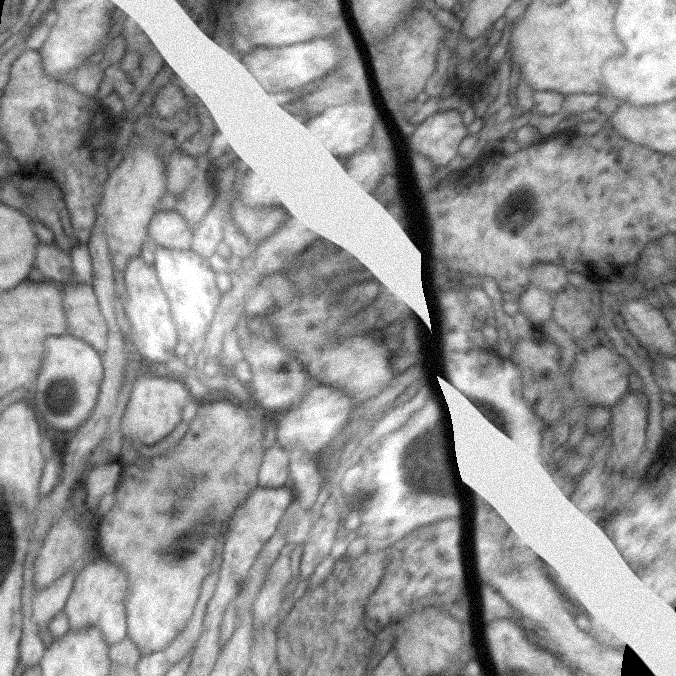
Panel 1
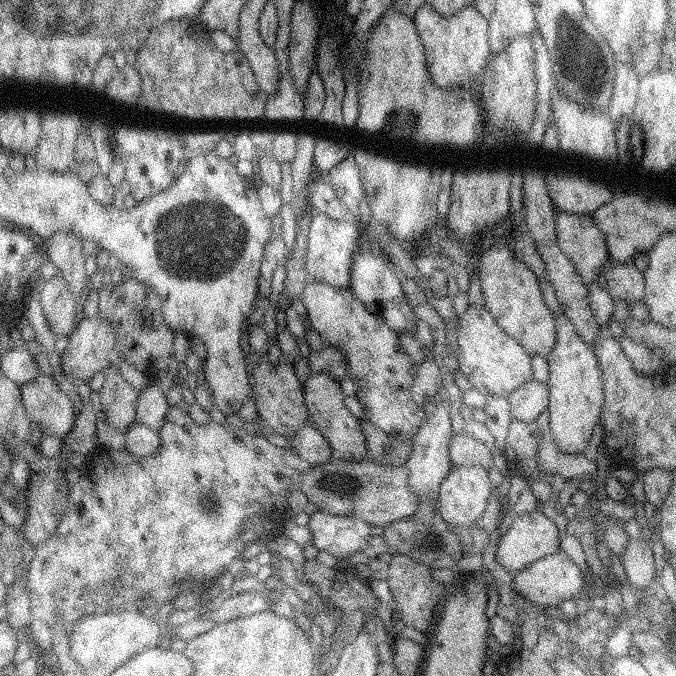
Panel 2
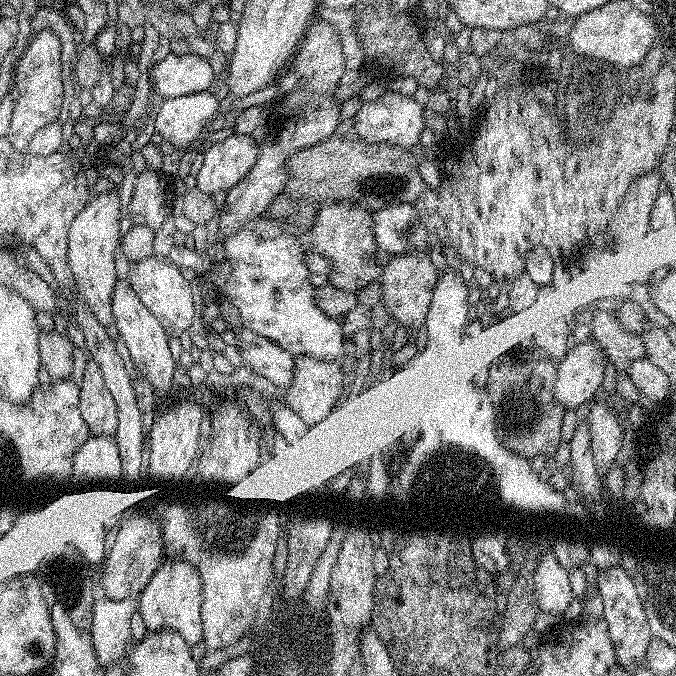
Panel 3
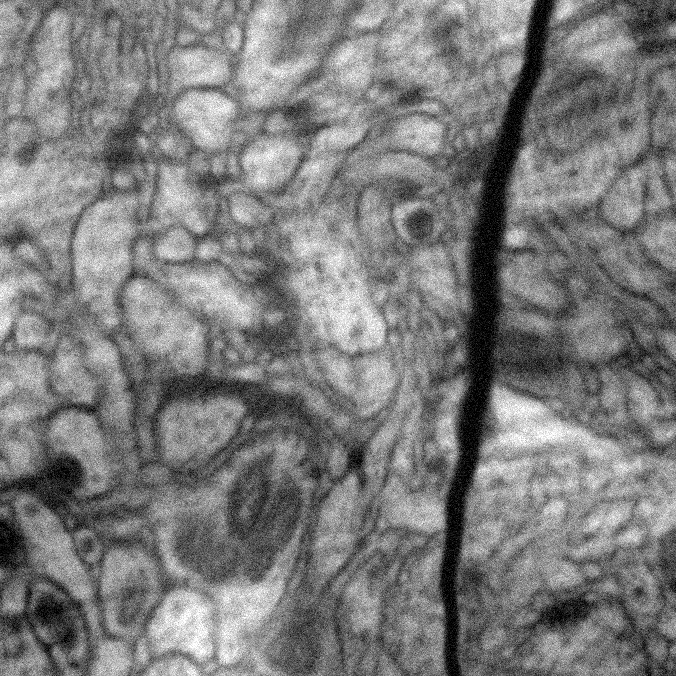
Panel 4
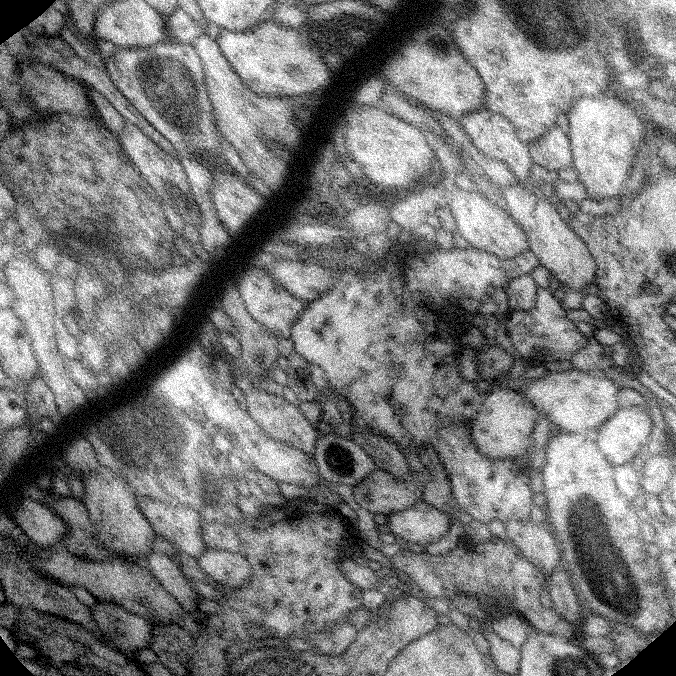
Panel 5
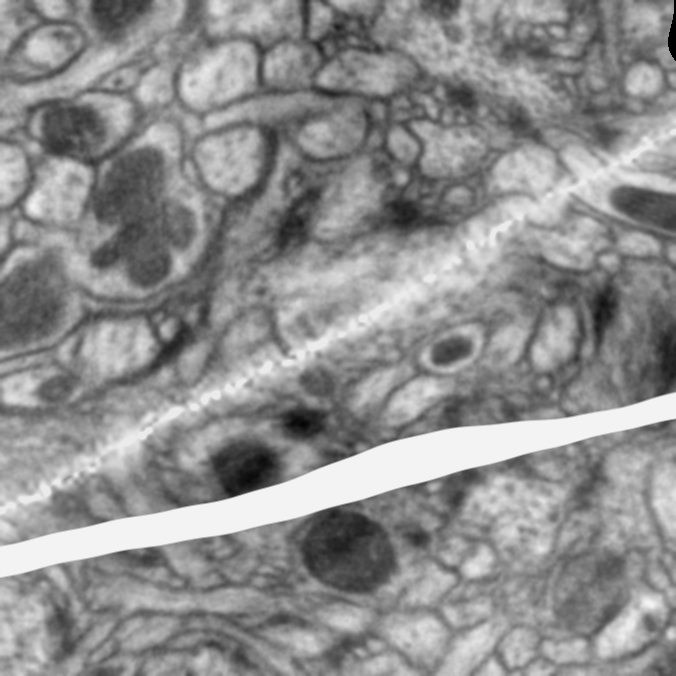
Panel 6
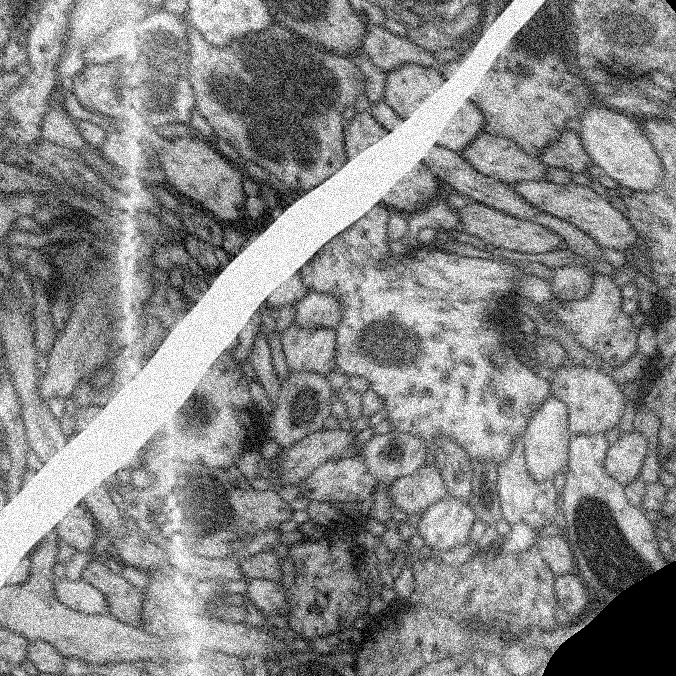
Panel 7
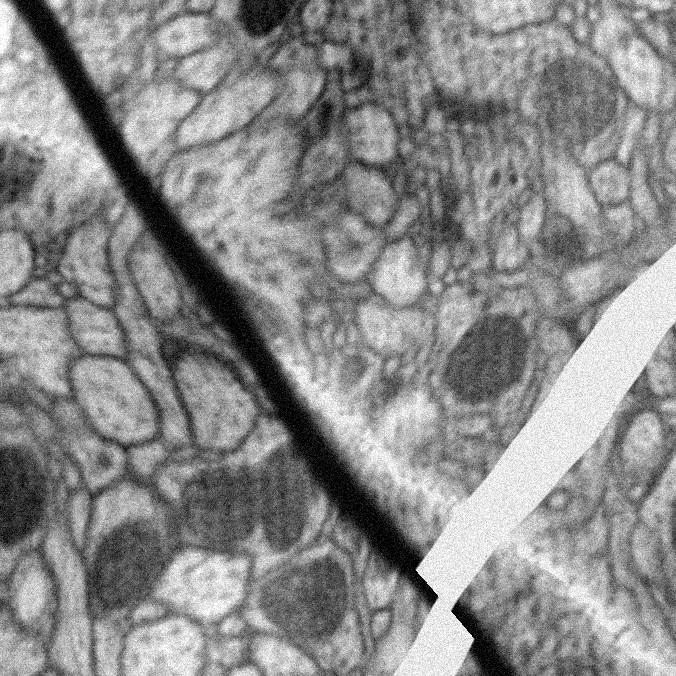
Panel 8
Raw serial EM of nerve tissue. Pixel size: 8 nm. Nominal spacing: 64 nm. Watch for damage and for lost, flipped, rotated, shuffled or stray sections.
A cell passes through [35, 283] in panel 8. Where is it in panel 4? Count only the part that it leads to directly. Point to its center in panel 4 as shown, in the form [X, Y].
[31, 332]

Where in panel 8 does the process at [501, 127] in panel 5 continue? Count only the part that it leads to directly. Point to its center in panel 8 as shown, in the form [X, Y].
[97, 330]

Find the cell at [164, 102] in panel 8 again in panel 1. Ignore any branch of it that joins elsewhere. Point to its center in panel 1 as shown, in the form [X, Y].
[276, 70]

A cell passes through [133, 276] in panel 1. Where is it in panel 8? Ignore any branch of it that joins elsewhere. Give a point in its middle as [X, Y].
[157, 284]

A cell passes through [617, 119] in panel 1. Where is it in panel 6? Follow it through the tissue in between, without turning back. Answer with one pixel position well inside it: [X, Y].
[638, 624]

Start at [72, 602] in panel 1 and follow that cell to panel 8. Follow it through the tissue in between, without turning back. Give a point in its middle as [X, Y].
[210, 581]

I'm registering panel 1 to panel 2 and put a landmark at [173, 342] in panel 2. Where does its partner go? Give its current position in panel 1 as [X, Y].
[511, 350]

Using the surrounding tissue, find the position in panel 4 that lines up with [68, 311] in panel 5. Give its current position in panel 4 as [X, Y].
[522, 529]

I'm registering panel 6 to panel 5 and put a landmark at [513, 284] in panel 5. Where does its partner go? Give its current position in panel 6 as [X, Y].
[390, 144]

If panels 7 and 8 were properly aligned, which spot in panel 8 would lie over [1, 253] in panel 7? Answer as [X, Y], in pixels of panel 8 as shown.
[537, 650]

